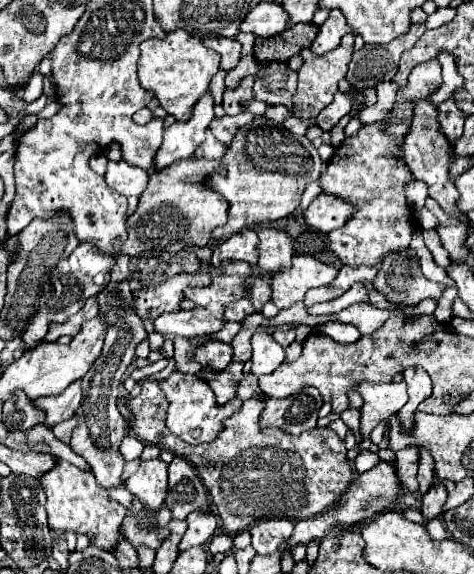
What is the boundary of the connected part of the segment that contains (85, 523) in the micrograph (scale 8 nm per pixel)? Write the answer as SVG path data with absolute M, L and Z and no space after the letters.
M56 459L56 465L48 473L44 473L38 481L48 497L46 499L48 523L56 535L62 535L68 531L86 533L86 535L96 537L96 543L94 543L96 547L100 547L104 551L114 549L114 543L120 537L118 527L120 527L122 519L126 517L126 509L120 503L112 501L108 497L108 491L102 491L102 487L98 487L90 469L82 471L64 459Z

